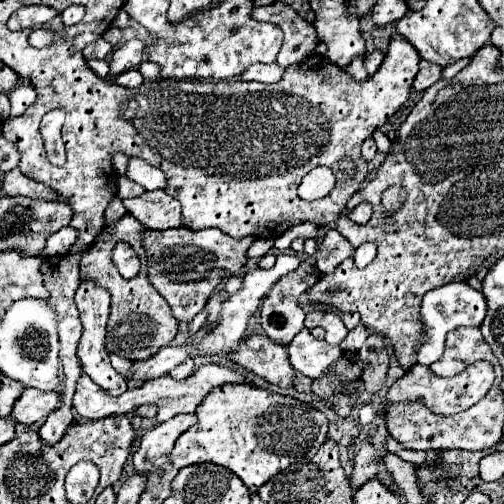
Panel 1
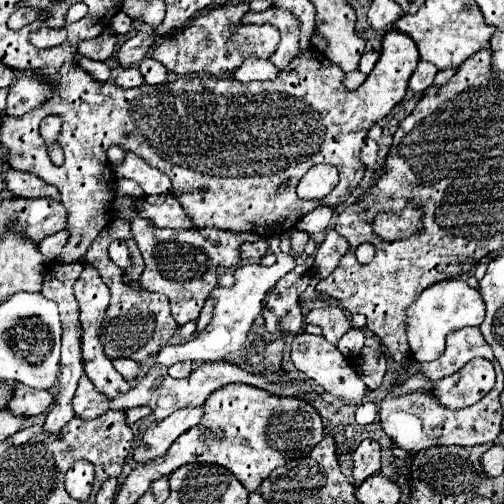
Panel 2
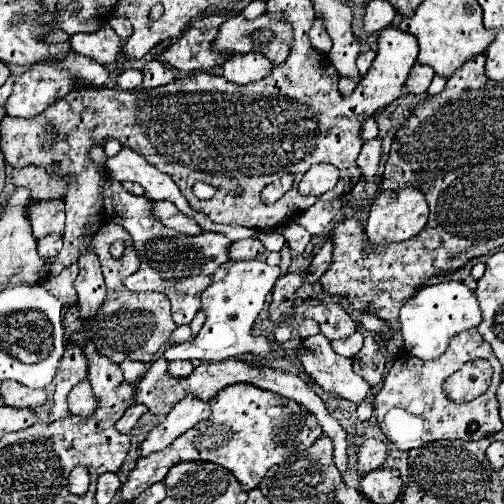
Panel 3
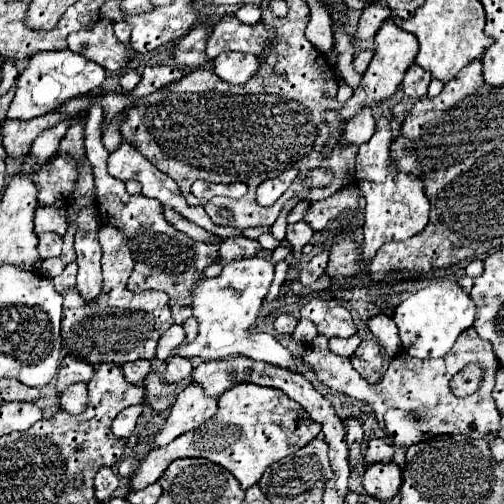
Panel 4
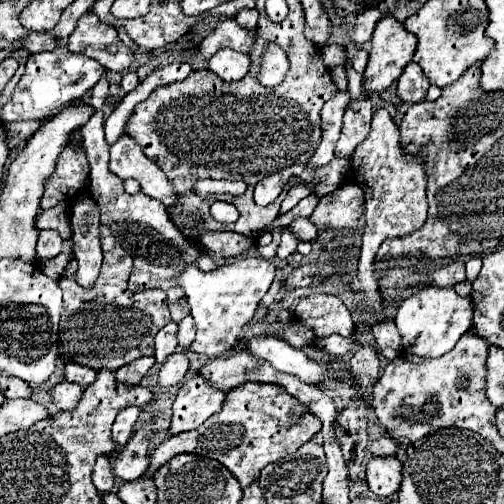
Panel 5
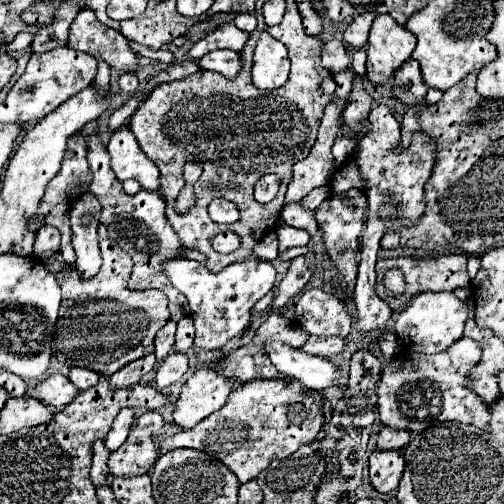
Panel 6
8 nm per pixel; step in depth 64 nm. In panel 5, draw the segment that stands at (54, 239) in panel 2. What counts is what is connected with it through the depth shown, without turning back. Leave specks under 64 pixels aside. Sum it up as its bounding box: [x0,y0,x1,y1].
[36,230,62,260]

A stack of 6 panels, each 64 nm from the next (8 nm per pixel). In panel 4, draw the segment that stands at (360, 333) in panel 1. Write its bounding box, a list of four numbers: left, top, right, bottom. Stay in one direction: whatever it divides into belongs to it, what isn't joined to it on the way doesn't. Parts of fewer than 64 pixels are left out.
[328,334,362,358]

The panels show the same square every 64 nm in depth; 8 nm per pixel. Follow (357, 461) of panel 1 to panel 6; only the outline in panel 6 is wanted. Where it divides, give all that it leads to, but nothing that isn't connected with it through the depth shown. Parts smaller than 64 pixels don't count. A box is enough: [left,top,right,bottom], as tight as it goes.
[378,426,412,450]

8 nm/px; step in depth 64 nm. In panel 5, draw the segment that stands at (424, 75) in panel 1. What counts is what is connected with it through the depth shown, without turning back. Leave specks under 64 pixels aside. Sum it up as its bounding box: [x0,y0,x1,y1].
[396,62,430,104]

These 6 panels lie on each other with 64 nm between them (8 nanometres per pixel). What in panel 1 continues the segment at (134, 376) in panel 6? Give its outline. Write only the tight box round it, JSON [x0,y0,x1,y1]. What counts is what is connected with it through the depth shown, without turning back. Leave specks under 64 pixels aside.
[110,354,132,376]

